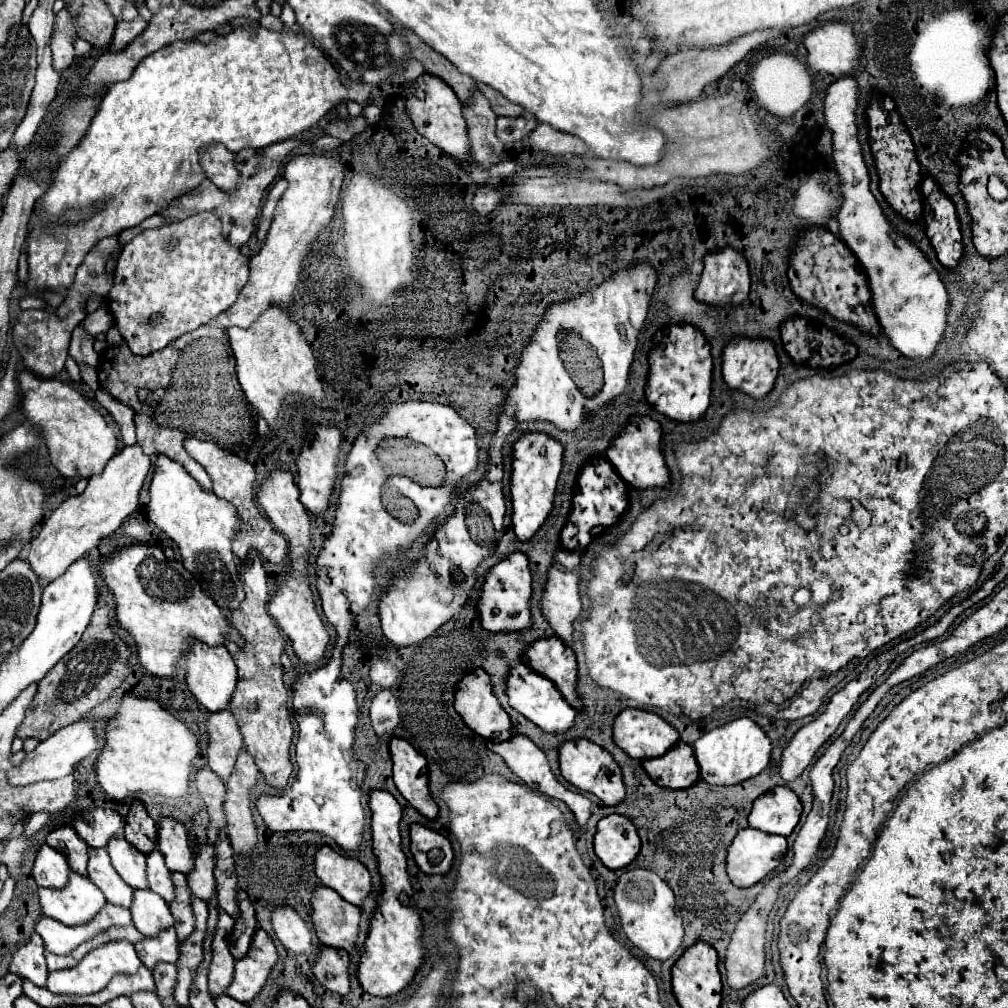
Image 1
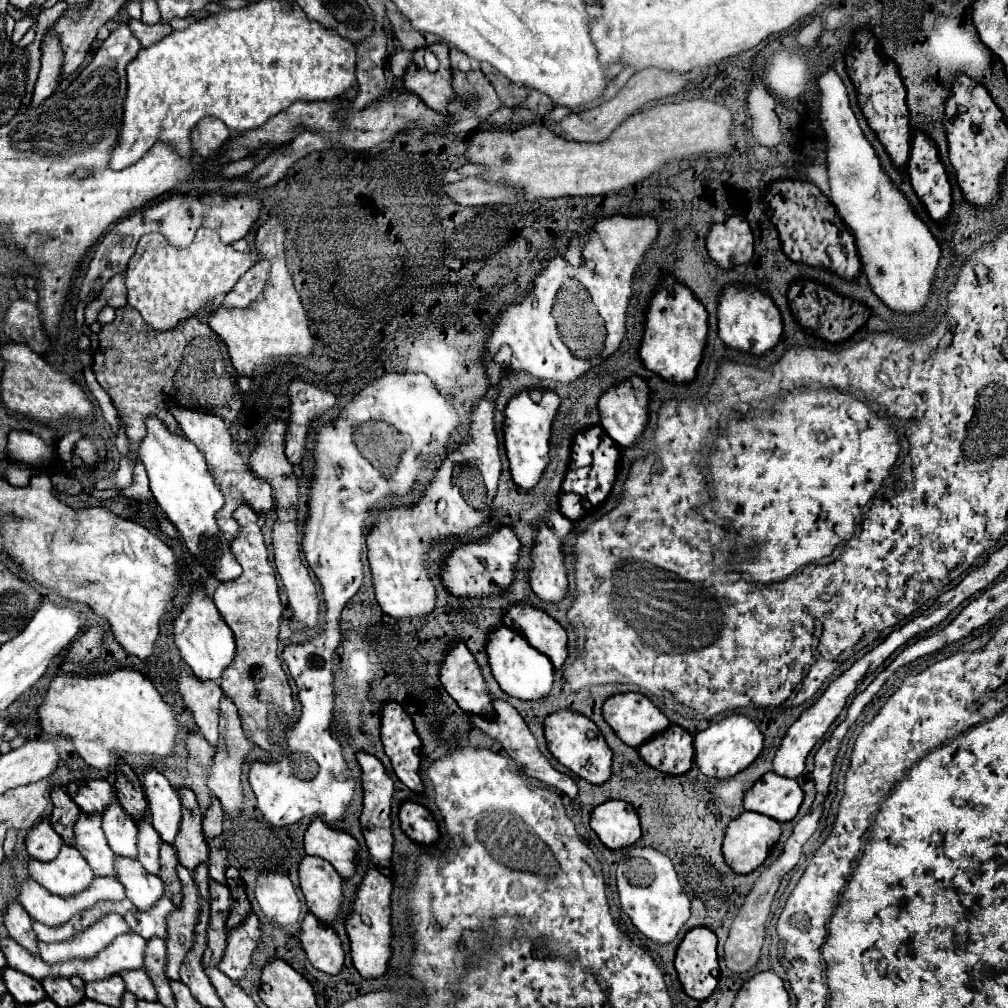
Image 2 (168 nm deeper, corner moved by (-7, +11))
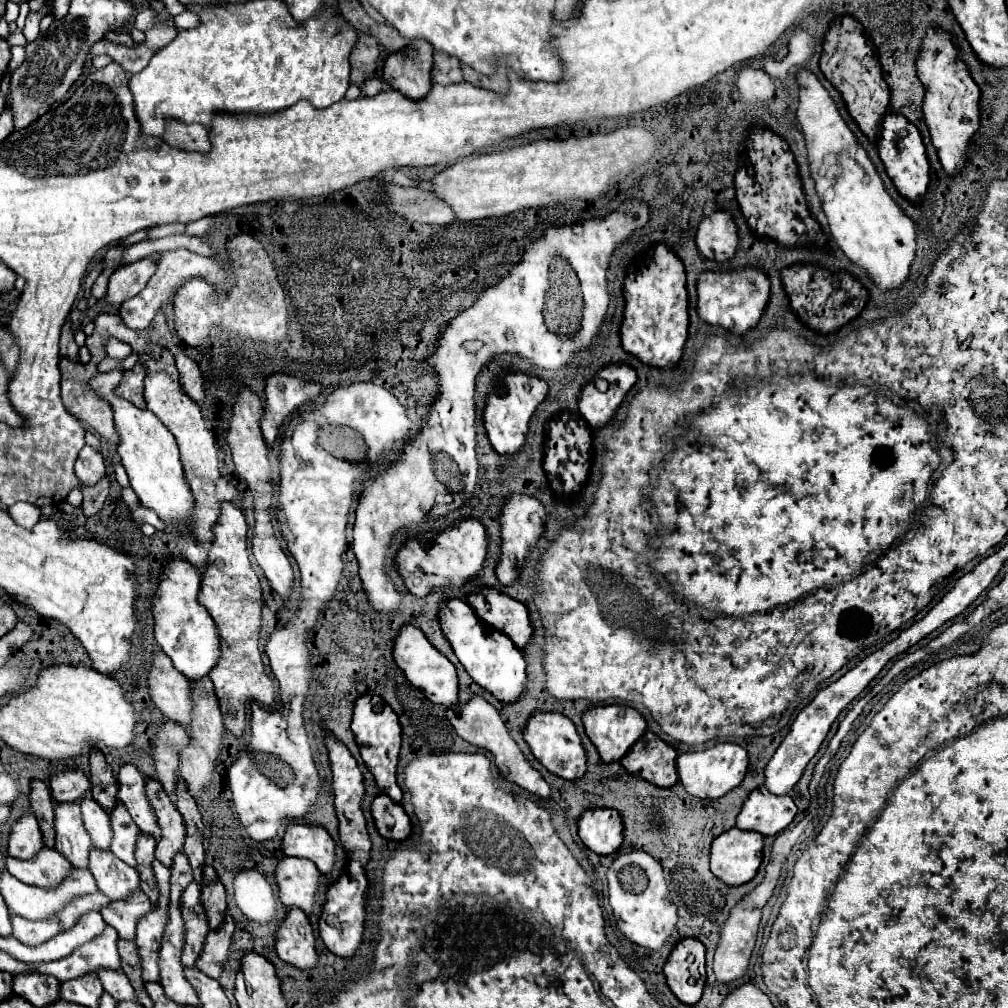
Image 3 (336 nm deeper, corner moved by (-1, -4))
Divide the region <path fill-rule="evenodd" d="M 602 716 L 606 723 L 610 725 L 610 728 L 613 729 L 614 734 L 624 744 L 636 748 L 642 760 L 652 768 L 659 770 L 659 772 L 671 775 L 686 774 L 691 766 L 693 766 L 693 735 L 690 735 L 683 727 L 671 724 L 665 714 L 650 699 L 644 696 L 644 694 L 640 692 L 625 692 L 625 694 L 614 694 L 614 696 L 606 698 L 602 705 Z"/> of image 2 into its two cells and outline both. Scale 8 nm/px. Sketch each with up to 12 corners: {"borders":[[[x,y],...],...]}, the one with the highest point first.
{"borders":[[[640,692],[606,698],[602,716],[631,747],[671,722]],[[676,724],[636,748],[663,774],[693,766],[693,735]]]}

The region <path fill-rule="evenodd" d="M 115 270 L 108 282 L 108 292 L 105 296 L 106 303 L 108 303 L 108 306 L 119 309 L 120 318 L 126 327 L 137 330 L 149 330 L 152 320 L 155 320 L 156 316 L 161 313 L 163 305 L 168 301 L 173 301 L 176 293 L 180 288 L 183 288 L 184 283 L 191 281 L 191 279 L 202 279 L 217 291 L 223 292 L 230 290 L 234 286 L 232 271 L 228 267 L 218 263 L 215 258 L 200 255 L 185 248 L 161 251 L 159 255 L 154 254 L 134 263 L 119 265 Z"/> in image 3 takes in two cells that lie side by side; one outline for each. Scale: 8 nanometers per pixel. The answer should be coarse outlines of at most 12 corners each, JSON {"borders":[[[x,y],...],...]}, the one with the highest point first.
{"borders":[[[189,249],[161,251],[136,297],[119,308],[126,327],[149,330],[184,283],[217,291],[232,271]],[[158,255],[119,265],[108,282],[107,305],[136,297]]]}

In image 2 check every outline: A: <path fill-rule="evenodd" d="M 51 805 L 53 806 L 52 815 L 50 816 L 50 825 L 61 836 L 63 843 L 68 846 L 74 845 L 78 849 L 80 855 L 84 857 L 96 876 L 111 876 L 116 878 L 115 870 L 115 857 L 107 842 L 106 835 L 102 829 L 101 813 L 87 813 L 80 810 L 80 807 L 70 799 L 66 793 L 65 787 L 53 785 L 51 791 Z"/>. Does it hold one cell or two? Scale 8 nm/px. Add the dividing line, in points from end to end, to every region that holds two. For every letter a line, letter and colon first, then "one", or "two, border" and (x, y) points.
A: two, border (80, 810), (73, 824), (73, 844)

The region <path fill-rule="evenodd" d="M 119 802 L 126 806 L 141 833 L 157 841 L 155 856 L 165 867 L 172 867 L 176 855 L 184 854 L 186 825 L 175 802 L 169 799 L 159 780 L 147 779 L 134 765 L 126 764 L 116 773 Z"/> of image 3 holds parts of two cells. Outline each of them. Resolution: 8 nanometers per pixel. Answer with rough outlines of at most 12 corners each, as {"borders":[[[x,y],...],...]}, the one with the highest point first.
{"borders":[[[134,765],[116,776],[119,802],[140,832],[159,842],[160,824]],[[147,779],[161,839],[155,856],[172,867],[184,854],[186,825],[159,780]]]}

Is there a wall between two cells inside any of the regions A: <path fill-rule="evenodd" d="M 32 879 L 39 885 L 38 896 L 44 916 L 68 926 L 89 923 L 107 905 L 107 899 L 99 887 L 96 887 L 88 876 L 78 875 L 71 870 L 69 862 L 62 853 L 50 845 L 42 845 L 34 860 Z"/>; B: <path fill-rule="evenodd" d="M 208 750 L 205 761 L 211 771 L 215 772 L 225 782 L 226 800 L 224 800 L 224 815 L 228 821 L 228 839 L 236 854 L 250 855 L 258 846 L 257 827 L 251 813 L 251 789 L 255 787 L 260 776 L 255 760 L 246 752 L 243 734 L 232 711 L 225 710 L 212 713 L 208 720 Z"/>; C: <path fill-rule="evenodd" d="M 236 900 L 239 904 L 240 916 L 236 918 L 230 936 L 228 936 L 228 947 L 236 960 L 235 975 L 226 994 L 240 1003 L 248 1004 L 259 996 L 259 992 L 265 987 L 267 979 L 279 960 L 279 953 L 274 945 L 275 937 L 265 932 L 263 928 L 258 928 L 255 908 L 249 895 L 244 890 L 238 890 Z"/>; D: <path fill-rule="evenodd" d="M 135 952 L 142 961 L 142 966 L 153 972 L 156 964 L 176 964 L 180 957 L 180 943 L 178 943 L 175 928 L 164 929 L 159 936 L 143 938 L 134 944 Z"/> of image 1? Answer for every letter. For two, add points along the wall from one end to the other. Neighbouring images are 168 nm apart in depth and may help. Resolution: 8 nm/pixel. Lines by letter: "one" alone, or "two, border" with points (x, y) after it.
A: two, border (71, 870), (67, 883), (62, 888), (40, 888)
B: two, border (245, 752), (242, 751), (238, 755), (234, 769), (225, 782)
C: two, border (258, 928), (254, 932), (246, 954), (236, 960)
D: one

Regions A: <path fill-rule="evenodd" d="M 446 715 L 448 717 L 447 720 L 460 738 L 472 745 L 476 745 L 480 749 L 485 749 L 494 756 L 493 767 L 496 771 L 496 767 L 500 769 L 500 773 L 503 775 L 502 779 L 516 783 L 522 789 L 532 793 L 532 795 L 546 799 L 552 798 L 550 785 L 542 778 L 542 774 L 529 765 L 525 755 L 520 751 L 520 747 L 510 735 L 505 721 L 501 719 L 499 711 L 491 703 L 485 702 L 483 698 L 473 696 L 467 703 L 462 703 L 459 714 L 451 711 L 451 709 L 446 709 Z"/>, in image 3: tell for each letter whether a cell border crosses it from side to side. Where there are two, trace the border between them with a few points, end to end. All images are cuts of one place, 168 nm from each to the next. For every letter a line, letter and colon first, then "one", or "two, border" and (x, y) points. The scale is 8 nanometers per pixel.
A: one

